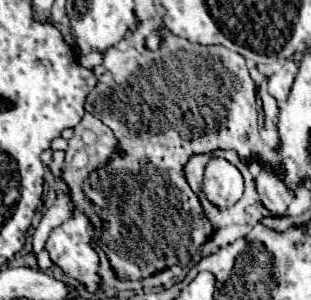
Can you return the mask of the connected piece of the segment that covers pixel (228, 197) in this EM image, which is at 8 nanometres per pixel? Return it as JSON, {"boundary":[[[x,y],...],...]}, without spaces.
{"boundary":[[[211,159],[205,169],[203,189],[217,207],[231,207],[243,195],[243,177],[225,159]]]}

